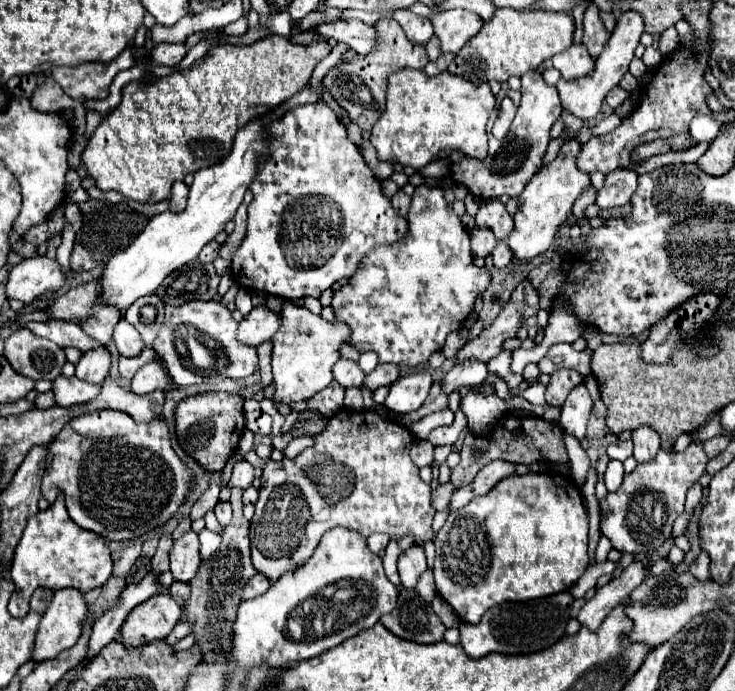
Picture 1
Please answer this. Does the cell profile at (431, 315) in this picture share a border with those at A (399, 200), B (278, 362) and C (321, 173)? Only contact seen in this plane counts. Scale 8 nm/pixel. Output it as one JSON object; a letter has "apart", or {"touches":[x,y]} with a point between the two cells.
{"A":{"touches":[408,208]},"B":{"touches":[347,328]},"C":{"touches":[380,246]}}

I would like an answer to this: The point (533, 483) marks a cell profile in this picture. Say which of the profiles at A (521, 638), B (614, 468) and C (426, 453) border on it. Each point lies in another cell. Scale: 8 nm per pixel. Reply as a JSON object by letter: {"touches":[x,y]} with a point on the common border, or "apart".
{"A":{"touches":[512,601]},"B":"apart","C":"apart"}

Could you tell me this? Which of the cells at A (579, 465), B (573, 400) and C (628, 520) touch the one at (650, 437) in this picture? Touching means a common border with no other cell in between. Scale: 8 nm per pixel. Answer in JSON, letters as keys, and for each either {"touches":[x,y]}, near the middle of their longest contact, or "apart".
{"A":"apart","B":"apart","C":{"touches":[651,459]}}

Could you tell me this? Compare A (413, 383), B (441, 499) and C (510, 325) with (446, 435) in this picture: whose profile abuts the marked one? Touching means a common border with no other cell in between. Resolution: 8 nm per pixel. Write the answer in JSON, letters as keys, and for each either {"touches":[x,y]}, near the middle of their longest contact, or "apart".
{"A":"apart","B":"apart","C":"apart"}

